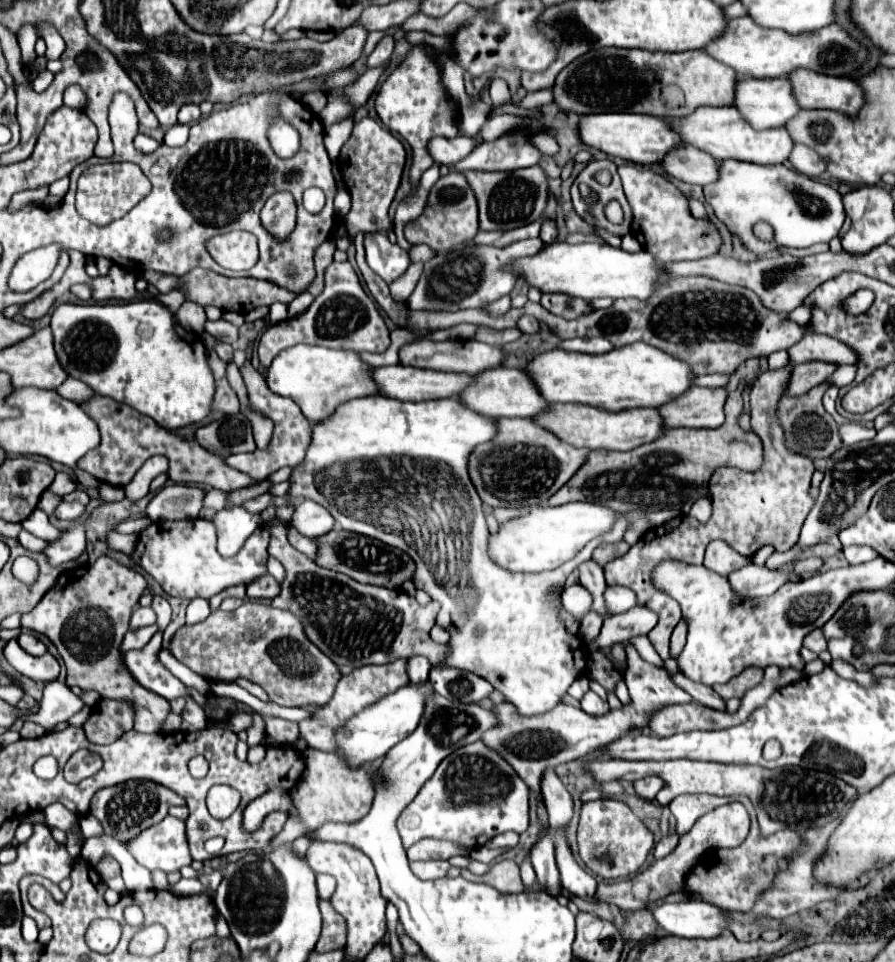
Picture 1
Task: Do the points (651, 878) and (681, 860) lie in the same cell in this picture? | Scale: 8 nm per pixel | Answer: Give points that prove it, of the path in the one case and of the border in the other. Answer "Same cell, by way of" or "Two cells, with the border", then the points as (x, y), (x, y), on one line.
Same cell, by way of (665, 865)

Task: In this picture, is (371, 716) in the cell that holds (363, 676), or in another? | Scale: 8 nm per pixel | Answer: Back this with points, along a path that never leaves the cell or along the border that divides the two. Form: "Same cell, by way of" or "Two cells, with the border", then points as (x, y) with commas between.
Two cells, with the border (335, 732), (345, 722), (355, 717), (355, 714), (361, 713), (367, 706), (380, 701), (382, 697), (390, 696), (405, 685)

